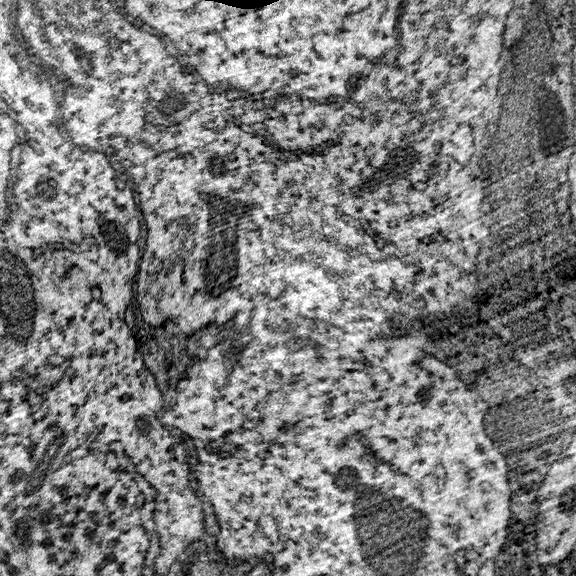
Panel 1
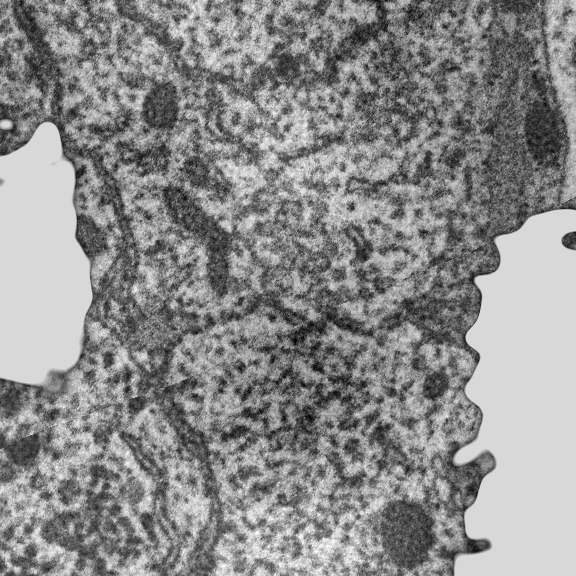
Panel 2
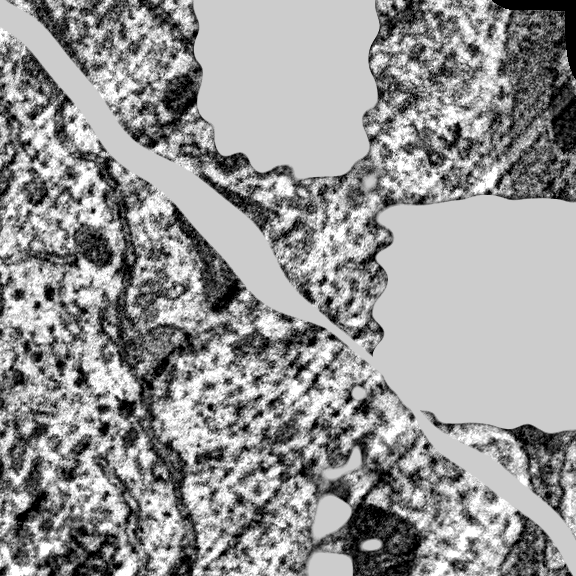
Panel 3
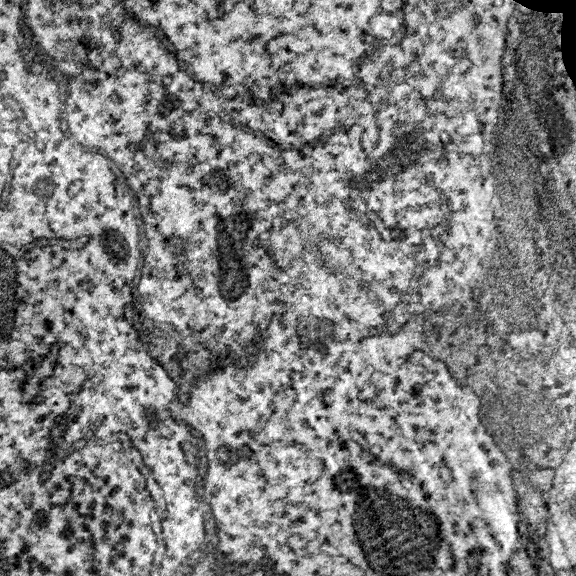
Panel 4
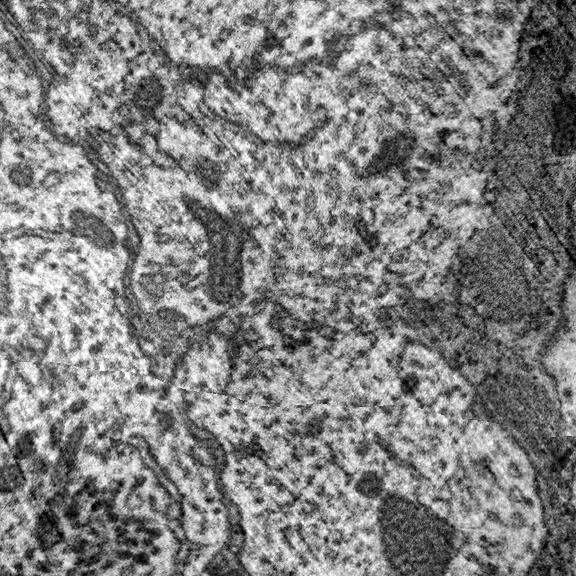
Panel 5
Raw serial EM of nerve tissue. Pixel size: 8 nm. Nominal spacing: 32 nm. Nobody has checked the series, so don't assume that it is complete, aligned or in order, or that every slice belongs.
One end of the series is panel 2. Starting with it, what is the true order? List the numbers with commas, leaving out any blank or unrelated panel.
2, 3, 5, 1, 4

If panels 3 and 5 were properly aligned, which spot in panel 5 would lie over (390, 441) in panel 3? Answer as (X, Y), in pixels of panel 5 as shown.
(413, 438)

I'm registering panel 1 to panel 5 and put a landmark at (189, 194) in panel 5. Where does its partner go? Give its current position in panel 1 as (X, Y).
(196, 179)

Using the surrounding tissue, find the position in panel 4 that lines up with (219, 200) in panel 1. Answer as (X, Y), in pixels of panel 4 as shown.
(222, 217)

